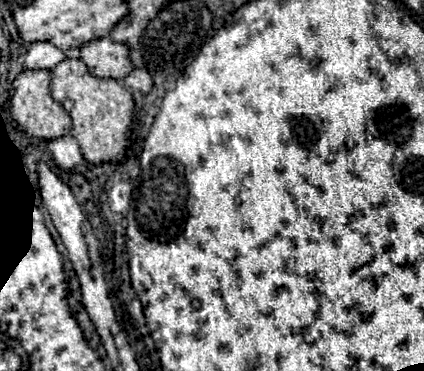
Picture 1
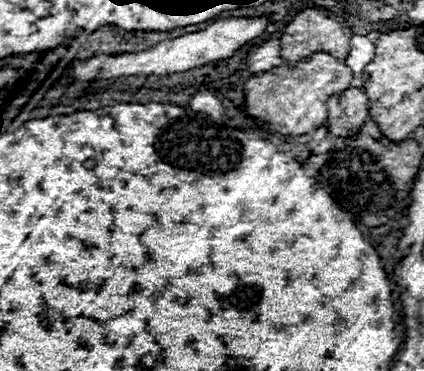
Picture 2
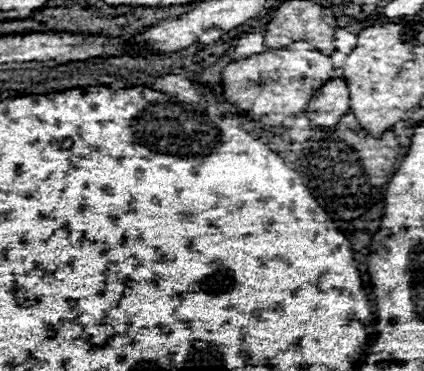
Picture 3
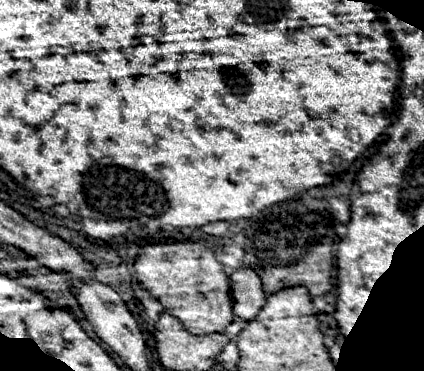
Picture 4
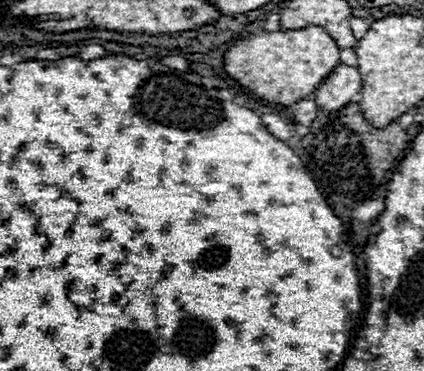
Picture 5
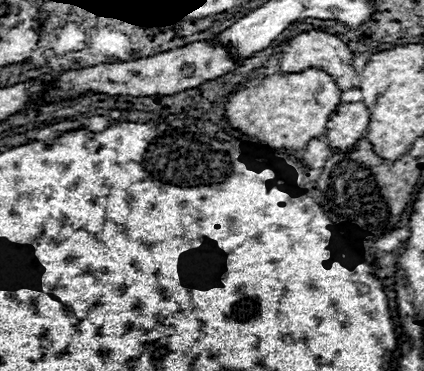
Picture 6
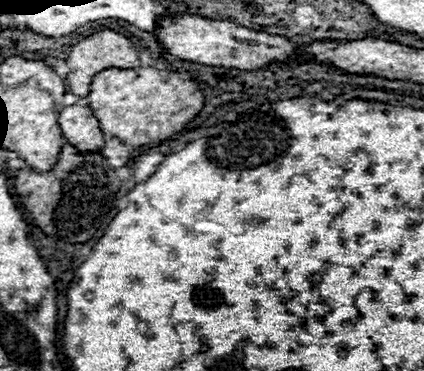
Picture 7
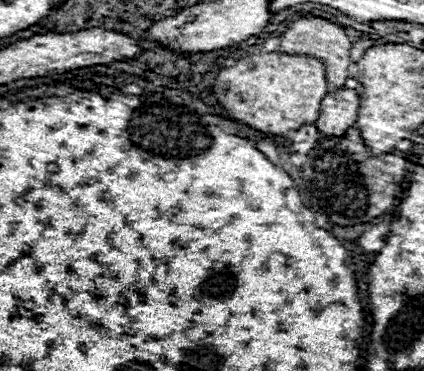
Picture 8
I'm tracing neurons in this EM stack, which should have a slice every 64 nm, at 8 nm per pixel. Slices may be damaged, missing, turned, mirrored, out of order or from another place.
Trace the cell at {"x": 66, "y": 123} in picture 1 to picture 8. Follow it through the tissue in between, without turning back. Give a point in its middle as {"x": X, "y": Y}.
{"x": 317, "y": 38}

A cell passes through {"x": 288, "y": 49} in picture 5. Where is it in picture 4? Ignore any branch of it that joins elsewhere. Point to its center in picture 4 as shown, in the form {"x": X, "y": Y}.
{"x": 189, "y": 282}

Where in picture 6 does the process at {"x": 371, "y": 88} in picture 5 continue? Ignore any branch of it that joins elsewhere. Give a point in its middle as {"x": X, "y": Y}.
{"x": 406, "y": 87}

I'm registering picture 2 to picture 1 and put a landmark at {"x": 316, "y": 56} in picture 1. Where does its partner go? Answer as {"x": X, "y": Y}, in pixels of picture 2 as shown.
{"x": 317, "y": 319}

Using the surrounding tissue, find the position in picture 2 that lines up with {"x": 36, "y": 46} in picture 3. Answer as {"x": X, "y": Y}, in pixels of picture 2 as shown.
{"x": 55, "y": 69}

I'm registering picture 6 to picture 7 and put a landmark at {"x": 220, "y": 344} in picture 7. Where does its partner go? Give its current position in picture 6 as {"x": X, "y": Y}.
{"x": 238, "y": 358}

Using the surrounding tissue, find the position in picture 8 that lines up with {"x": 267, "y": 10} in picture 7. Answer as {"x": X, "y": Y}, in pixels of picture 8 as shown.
{"x": 146, "y": 0}

